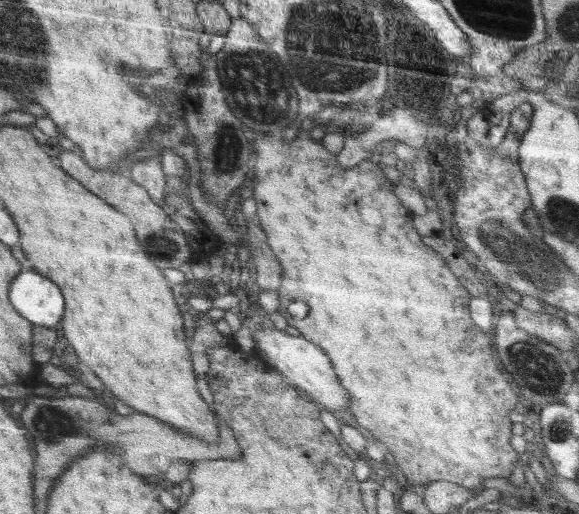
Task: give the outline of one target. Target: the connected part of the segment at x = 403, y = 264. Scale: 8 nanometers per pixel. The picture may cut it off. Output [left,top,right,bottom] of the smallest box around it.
[252,133,519,492]

